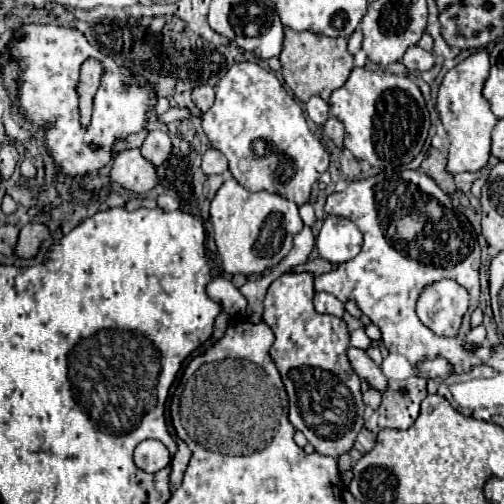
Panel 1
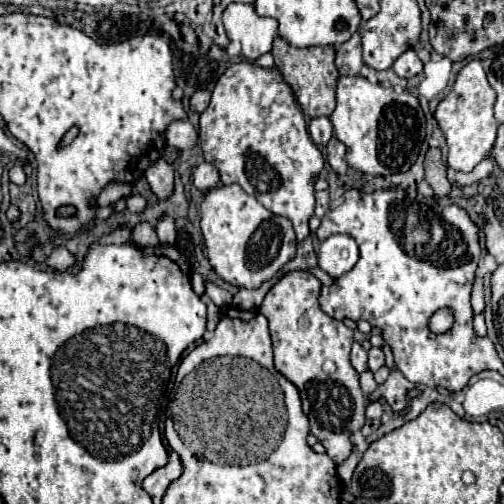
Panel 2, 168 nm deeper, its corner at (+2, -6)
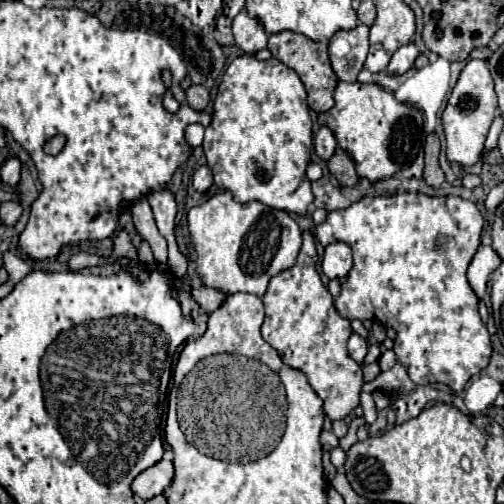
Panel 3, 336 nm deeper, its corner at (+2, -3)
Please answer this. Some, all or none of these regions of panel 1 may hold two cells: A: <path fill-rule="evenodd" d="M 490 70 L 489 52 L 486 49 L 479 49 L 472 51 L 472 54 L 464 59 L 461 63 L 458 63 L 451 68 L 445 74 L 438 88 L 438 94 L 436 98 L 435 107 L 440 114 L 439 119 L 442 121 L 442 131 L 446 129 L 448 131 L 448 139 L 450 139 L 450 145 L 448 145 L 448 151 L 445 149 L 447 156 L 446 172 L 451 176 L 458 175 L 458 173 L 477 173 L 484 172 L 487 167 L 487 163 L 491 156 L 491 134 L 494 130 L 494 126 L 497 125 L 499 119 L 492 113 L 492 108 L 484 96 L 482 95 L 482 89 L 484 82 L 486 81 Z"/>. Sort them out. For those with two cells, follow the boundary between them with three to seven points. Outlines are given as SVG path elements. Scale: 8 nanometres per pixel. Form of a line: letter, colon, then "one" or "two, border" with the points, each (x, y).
A: one

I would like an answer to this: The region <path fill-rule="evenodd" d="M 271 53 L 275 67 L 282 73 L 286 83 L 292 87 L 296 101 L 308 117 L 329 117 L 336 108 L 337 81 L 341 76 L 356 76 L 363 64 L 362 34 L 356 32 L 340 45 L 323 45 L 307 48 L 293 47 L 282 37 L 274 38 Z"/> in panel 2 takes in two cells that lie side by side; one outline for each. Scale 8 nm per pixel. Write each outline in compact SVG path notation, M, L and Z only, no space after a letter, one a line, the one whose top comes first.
M356 32L348 41L335 45L335 64L340 76L356 76L363 64L362 34Z
M277 36L274 38L271 53L275 67L292 87L302 112L311 118L329 117L336 108L337 81L341 77L336 70L334 46L293 47L282 37Z

